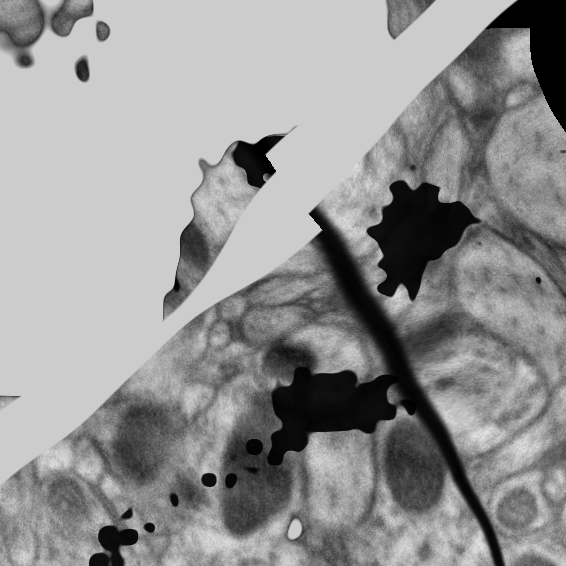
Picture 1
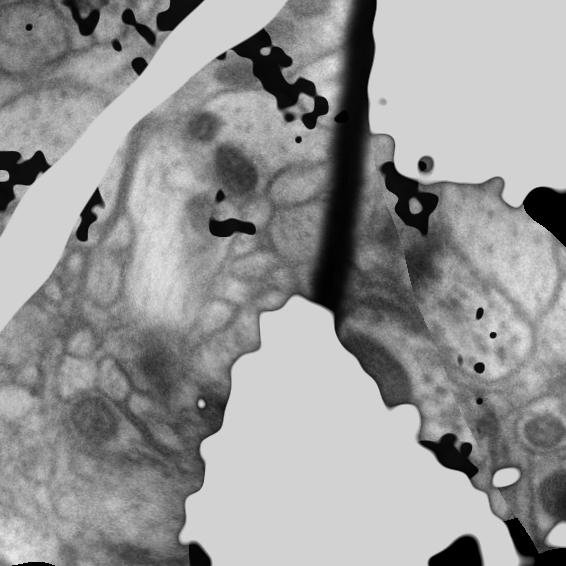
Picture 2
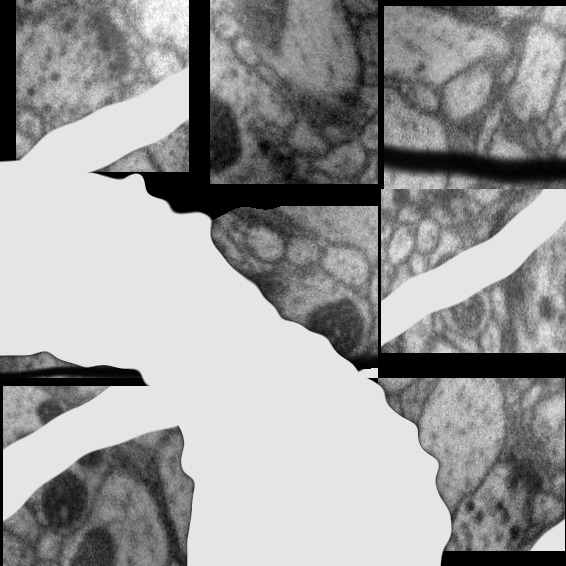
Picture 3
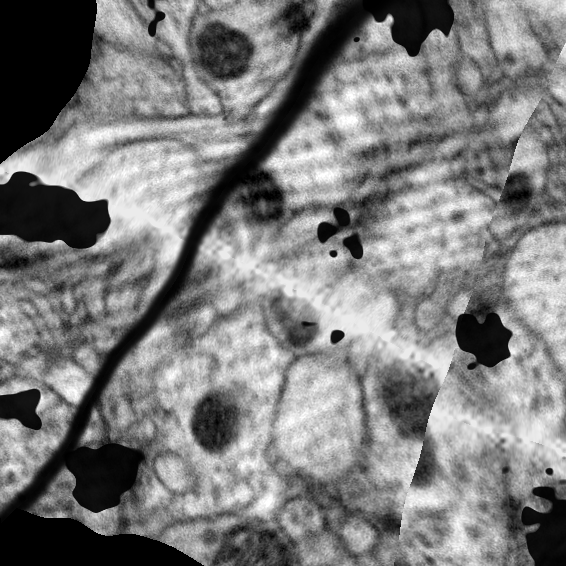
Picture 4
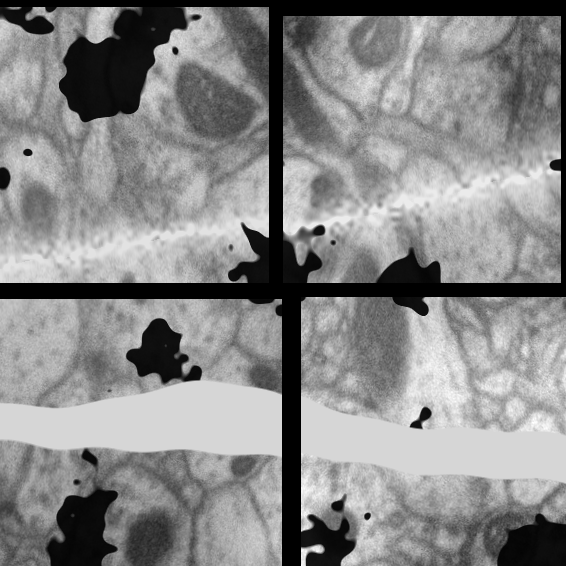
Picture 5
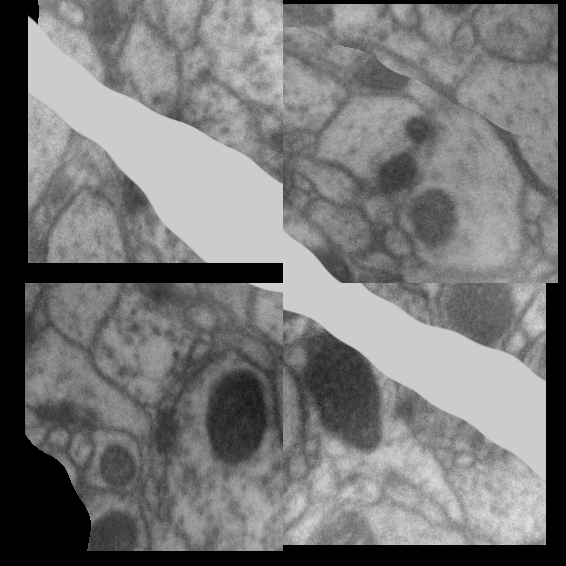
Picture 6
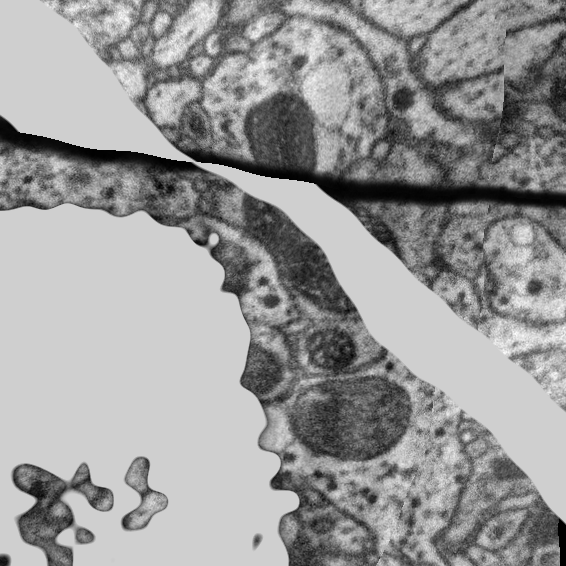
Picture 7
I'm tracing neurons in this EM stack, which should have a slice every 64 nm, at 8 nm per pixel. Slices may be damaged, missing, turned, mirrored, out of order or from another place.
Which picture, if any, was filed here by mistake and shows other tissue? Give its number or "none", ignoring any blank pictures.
7

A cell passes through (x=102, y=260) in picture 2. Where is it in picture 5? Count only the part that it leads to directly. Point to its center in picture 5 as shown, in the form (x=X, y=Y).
(x=476, y=348)

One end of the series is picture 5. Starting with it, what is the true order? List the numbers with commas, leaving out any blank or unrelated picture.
5, 4, 3, 2, 1, 6

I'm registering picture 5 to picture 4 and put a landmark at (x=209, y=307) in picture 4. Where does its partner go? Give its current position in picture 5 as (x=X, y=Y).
(x=351, y=371)

